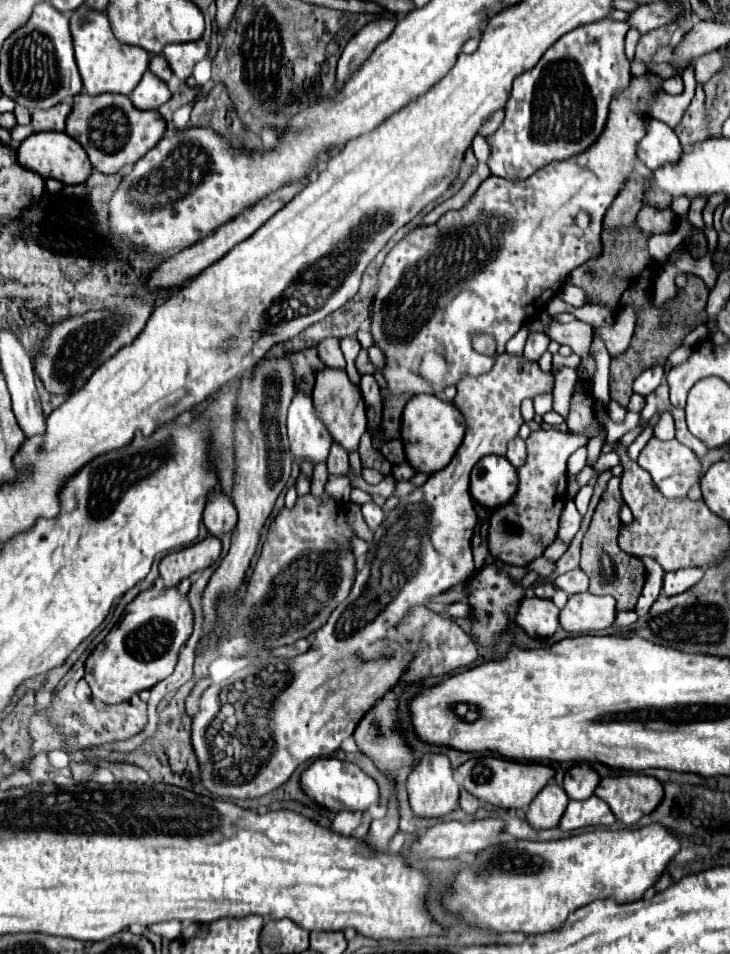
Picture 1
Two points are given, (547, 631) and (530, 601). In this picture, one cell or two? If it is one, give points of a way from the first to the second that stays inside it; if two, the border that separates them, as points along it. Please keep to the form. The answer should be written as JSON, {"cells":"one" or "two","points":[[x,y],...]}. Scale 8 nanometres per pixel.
{"cells":"one","points":[[536,616]]}

